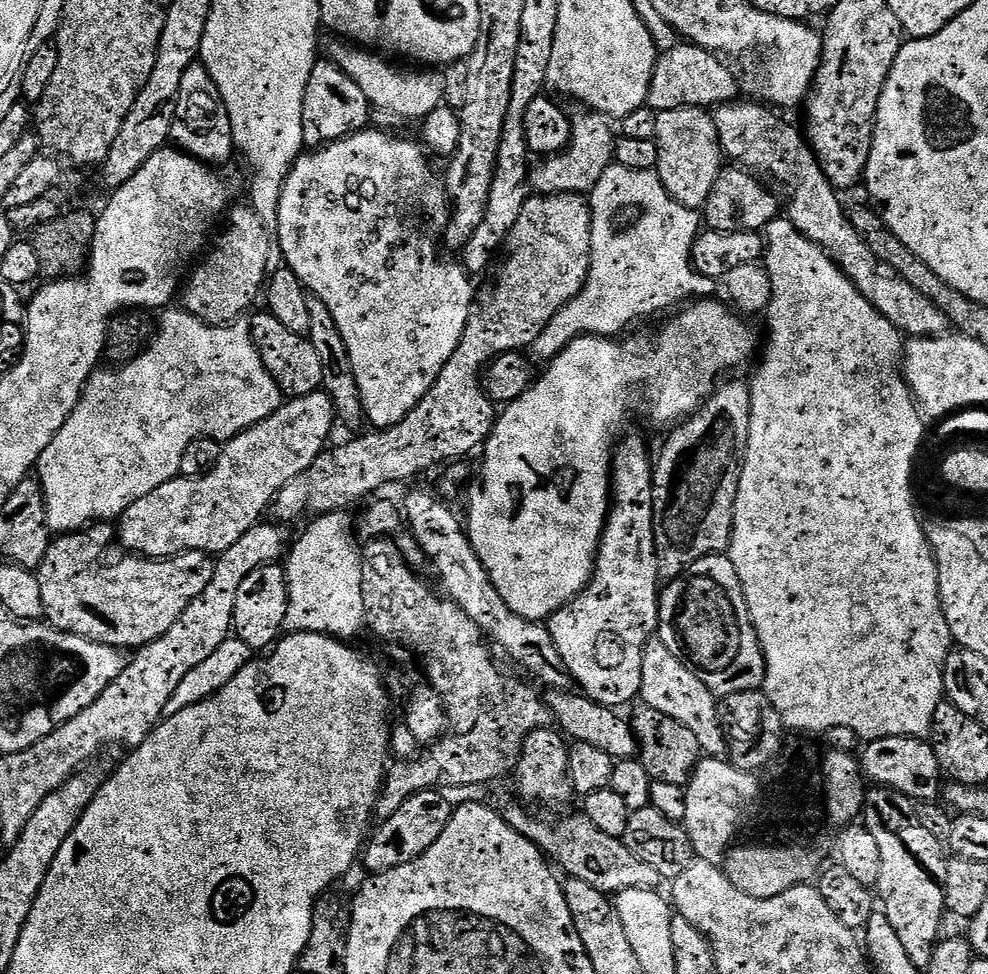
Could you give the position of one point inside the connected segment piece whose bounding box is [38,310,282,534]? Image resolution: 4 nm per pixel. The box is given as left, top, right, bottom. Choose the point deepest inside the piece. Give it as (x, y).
(193, 381)

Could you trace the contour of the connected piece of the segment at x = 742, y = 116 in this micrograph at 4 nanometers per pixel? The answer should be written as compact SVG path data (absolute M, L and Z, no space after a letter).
M729 102L721 104L714 112L723 155L727 159L729 156L732 159L729 161L735 162L753 173L763 174L765 177L773 176L788 191L788 200L786 196L787 219L791 220L792 224L808 240L812 240L820 248L828 252L830 256L834 257L840 267L855 280L857 288L875 304L876 308L895 328L900 329L905 337L945 335L950 328L946 314L930 298L926 298L926 294L922 294L910 282L906 282L906 278L902 278L902 274L898 274L898 270L879 263L870 250L870 246L858 234L858 230L852 225L849 213L847 211L844 213L844 204L840 201L841 193L833 188L832 183L826 178L826 174L818 162L816 153L812 151L812 146L808 143L805 133L801 129L799 132L794 125L787 124L782 117L775 116L775 114L780 114L773 111L771 107L768 107L768 109L763 108L760 104L740 103Z

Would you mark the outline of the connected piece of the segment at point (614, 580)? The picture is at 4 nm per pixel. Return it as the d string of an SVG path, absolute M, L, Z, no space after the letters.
M625 435L621 439L612 464L612 490L608 523L604 525L604 537L600 540L600 553L596 558L596 570L588 587L572 603L560 608L548 617L546 623L568 672L589 700L619 709L639 697L642 686L642 660L644 648L653 639L660 619L662 581L656 557L656 539L652 529L654 502L652 501L653 457L648 457L648 444L640 436Z

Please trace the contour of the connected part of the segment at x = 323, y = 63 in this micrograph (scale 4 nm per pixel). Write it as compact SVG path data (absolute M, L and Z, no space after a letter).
M317 59L314 70L310 70L310 82L306 82L304 99L304 142L308 146L323 146L343 136L352 136L369 127L370 105L362 86L346 74L335 59Z

